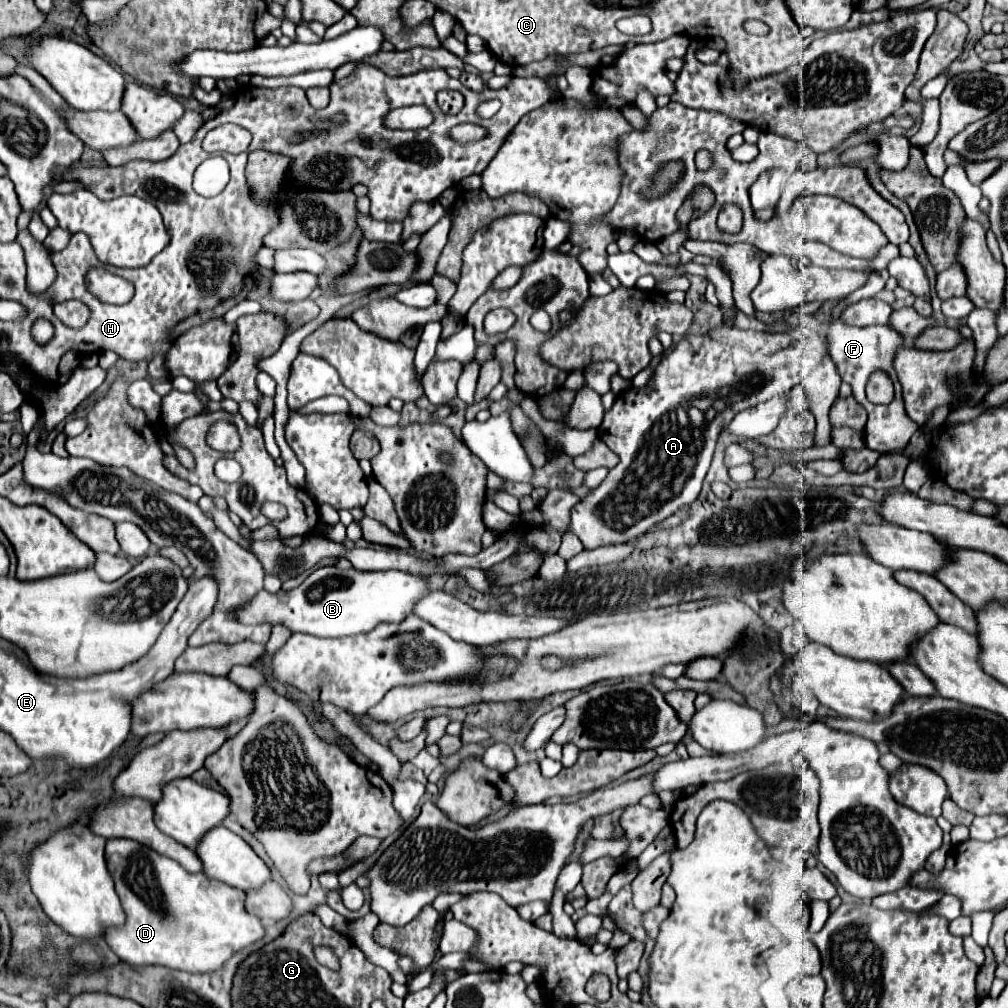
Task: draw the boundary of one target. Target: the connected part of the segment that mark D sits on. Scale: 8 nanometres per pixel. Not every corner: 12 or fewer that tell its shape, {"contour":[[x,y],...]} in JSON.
{"contour":[[108,839],[132,965],[210,973],[264,935],[244,893]]}

